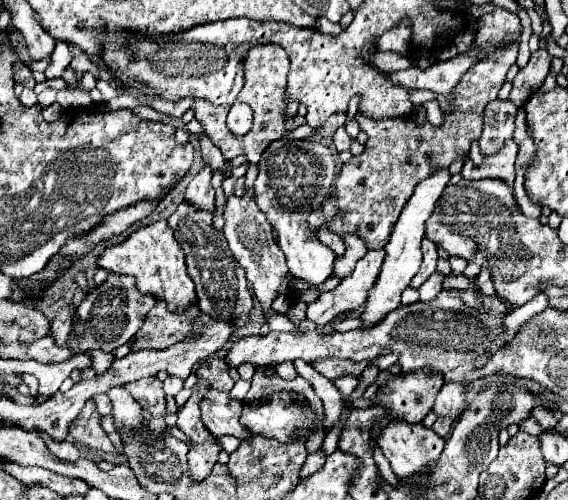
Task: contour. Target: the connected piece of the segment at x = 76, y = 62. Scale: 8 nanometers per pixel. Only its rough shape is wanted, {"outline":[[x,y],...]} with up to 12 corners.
{"outline":[[88,55],[72,57],[70,67],[76,75],[91,72],[99,78],[100,69],[94,67]]}

